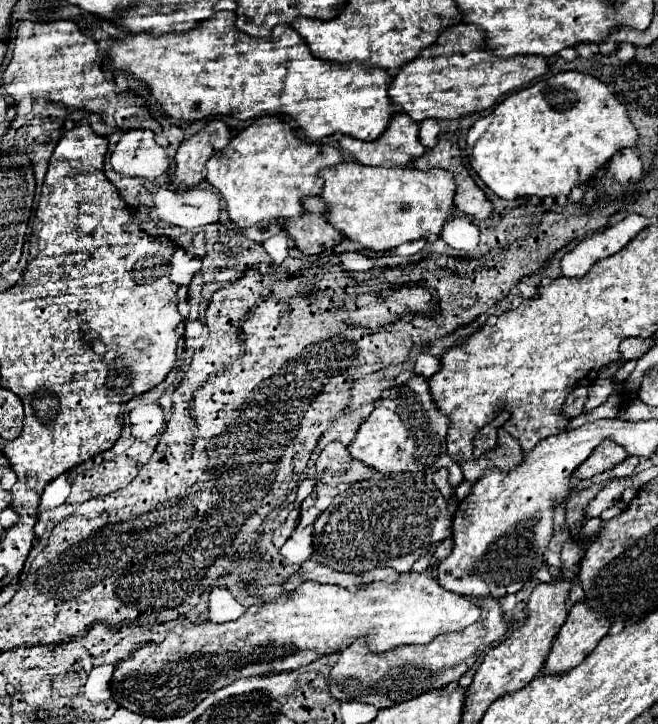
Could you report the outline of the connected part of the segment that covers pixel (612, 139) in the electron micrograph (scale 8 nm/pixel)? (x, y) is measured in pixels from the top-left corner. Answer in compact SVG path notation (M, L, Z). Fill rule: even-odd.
M568 70L512 92L490 114L478 118L468 130L466 152L470 168L496 196L504 200L514 200L520 196L556 198L558 194L568 196L574 186L588 182L592 172L602 168L612 154L616 154L620 148L636 146L636 140L638 132L632 126L626 108L616 100L608 86L586 72Z

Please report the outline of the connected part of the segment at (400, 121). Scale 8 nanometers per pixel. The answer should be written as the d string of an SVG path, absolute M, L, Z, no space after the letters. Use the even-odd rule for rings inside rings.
M392 114L388 128L378 140L364 142L344 136L340 148L352 154L360 164L368 166L404 166L412 158L424 154L424 146L418 140L418 124L412 122L406 114Z

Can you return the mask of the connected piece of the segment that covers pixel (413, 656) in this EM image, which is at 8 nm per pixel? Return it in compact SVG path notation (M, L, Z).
M470 598L470 600L476 600L478 602L478 606L482 608L482 618L478 622L474 622L472 626L460 630L460 632L436 636L430 644L424 644L424 646L398 646L398 648L394 648L390 652L384 652L384 654L372 654L366 648L364 640L354 642L346 650L338 652L338 662L334 664L334 668L330 672L330 686L338 686L342 692L346 692L346 700L350 700L350 702L364 702L364 704L372 704L376 708L388 708L388 706L398 704L402 700L416 698L422 692L428 692L432 688L444 688L450 682L458 682L458 678L478 660L478 656L492 642L500 640L504 636L504 632L512 624L512 622L506 622L502 618L502 610L496 604L496 600L482 600L482 598Z

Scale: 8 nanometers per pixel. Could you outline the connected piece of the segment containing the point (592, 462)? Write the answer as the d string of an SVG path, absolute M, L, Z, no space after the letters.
M606 440L602 442L598 448L594 448L594 452L582 462L580 468L574 470L574 478L578 480L586 480L586 478L592 478L594 474L600 474L604 470L610 470L614 468L616 464L620 464L628 454L624 452L622 446Z

